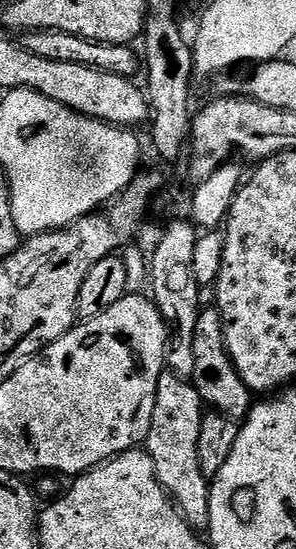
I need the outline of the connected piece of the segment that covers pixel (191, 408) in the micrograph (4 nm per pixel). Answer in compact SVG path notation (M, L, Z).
M165 371L157 383L157 399L153 407L153 423L145 442L147 454L153 459L157 479L183 518L196 529L206 530L209 523L209 478L201 471L197 459L197 439L201 439L201 423L205 406L201 395L186 377Z

